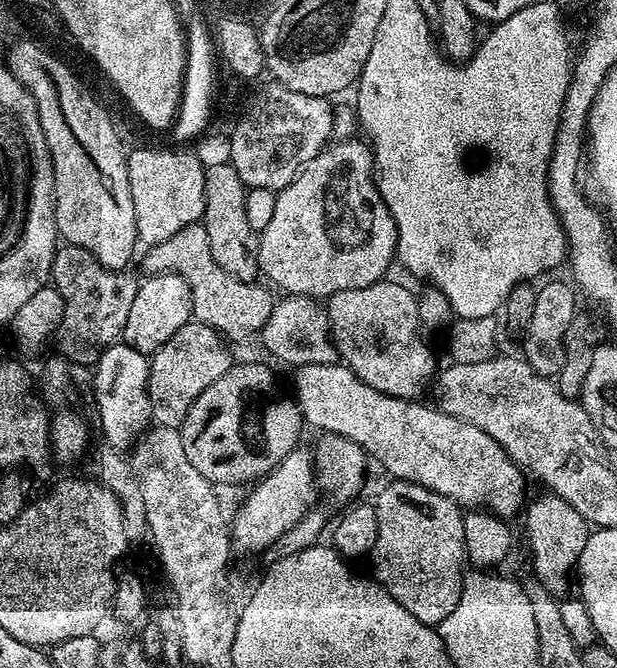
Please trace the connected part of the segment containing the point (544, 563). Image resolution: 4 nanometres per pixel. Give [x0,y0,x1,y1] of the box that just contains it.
[523,491,590,594]

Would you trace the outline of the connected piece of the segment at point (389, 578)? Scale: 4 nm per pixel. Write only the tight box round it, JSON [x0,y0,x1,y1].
[370,479,466,626]

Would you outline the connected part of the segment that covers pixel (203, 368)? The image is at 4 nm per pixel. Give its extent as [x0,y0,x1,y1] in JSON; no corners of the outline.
[147,319,234,429]

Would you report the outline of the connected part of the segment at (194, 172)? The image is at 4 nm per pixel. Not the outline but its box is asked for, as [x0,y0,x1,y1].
[127,148,204,246]

